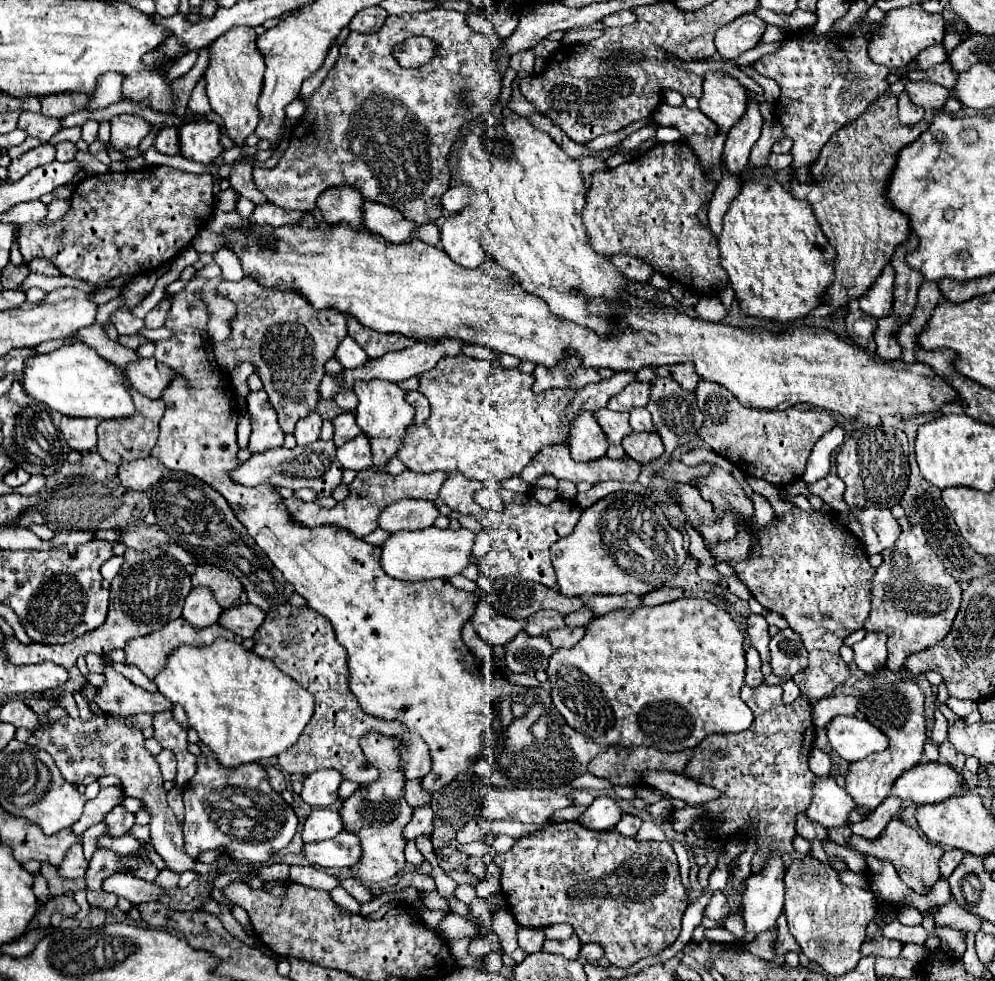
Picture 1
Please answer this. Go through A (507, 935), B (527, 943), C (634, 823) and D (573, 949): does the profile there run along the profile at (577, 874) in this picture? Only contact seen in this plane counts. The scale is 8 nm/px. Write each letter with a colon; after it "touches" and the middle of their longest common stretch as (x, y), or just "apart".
A: touches (513, 916)
B: touches (530, 927)
C: touches (622, 834)
D: touches (578, 937)

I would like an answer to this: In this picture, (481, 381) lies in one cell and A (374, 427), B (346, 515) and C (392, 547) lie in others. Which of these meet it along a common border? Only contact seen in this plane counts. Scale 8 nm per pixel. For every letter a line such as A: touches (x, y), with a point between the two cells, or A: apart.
A: touches (405, 440)
B: touches (426, 472)
C: apart

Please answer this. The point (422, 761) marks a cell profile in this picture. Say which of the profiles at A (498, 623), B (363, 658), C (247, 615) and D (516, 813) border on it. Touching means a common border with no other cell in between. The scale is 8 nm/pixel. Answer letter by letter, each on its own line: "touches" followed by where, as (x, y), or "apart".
A: apart
B: touches (359, 701)
C: touches (260, 626)
D: apart

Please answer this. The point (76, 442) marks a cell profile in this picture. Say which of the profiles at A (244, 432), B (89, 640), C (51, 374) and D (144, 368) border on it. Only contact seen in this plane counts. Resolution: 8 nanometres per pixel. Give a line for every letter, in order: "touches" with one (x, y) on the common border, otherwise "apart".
A: apart
B: apart
C: touches (81, 417)
D: apart

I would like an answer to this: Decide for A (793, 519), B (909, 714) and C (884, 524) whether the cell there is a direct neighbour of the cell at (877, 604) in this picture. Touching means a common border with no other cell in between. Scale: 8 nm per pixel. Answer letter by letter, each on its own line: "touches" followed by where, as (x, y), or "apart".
A: touches (869, 598)
B: touches (894, 671)
C: touches (892, 544)

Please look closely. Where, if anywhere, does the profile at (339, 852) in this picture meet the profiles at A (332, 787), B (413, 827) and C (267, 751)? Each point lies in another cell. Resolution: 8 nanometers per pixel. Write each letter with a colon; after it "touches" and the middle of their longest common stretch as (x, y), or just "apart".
A: apart
B: apart
C: apart

